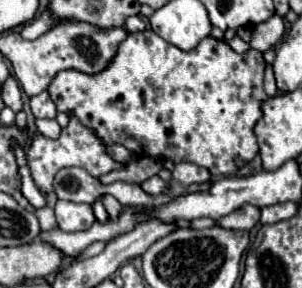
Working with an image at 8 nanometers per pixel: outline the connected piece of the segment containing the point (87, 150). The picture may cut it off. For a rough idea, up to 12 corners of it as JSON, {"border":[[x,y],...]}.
{"border":[[75,117],[57,141],[35,135],[27,151],[35,185],[51,193],[63,167],[93,177],[121,167]]}

